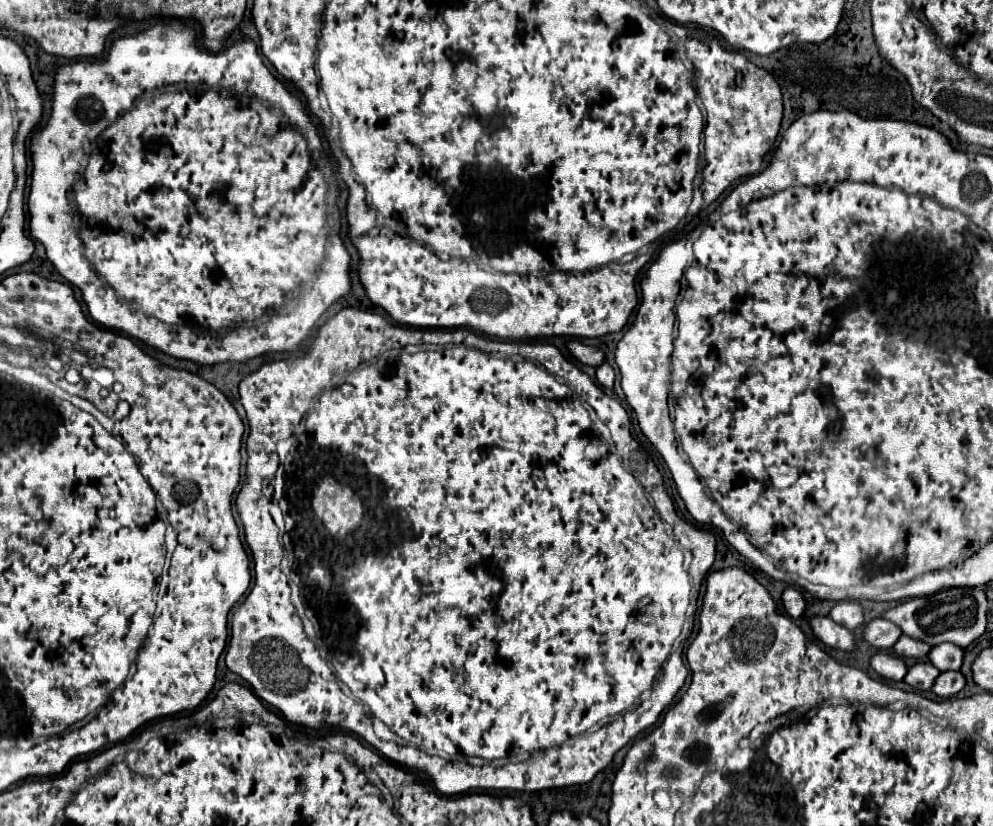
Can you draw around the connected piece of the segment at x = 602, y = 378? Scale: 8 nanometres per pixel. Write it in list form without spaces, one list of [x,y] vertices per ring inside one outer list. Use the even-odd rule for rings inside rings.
[[[605,361],[597,367],[597,381],[607,387],[607,389],[613,389],[613,381],[615,381],[615,373],[613,373],[613,367]]]

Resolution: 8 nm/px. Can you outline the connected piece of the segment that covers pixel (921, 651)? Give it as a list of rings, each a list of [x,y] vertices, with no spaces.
[[[901,635],[899,641],[893,645],[893,651],[899,655],[899,657],[925,657],[929,653],[929,645],[927,643],[921,643],[917,639],[909,639],[907,635]]]

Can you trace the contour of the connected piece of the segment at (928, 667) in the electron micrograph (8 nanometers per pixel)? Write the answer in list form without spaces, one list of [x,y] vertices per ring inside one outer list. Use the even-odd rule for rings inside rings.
[[[915,663],[907,669],[907,675],[903,681],[917,691],[929,691],[937,675],[939,671],[931,663]]]

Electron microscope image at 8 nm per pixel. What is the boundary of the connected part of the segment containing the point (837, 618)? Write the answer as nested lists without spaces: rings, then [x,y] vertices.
[[[841,601],[831,609],[831,619],[847,629],[857,629],[863,625],[863,609],[857,601]]]

